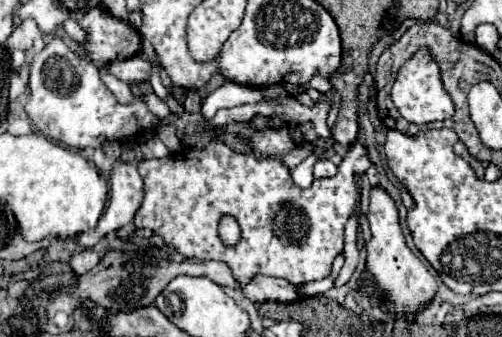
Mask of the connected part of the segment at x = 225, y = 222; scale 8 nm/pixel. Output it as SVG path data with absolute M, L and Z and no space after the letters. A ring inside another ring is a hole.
M224 215L220 219L220 225L218 225L218 235L220 235L220 241L226 245L226 247L234 247L238 241L240 241L240 225L238 221L232 217L232 215Z

